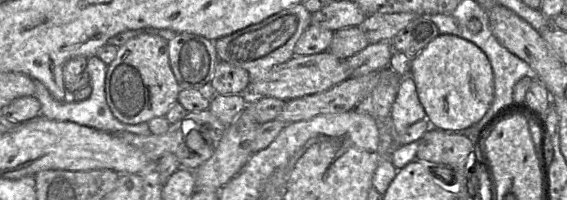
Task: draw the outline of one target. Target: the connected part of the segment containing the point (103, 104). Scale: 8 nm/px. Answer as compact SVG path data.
M95 55L88 58L85 71L90 76L89 85L92 88L92 93L88 99L81 102L76 102L71 98L67 99L66 101L57 101L51 96L48 89L40 81L34 80L35 83L34 96L38 99L38 101L41 104L40 115L49 120L74 122L82 126L87 126L97 130L106 131L108 133L118 133L122 131L127 131L137 135L151 134L147 123L143 122L136 125L125 124L120 122L112 114L107 104L106 94L105 94L105 78L106 78L107 67L108 65L106 65L99 57Z

